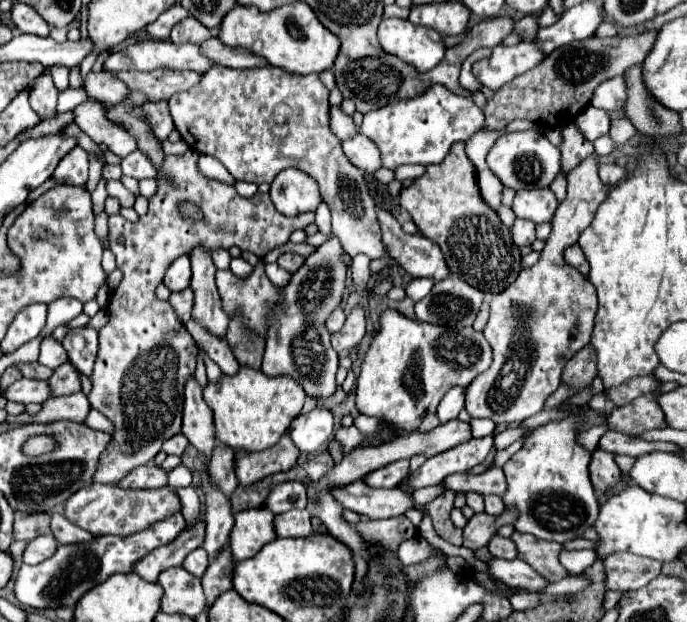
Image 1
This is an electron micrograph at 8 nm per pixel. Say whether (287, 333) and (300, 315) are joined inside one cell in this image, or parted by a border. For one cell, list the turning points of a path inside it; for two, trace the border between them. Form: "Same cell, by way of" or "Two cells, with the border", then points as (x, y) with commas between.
Same cell, by way of (296, 324)

